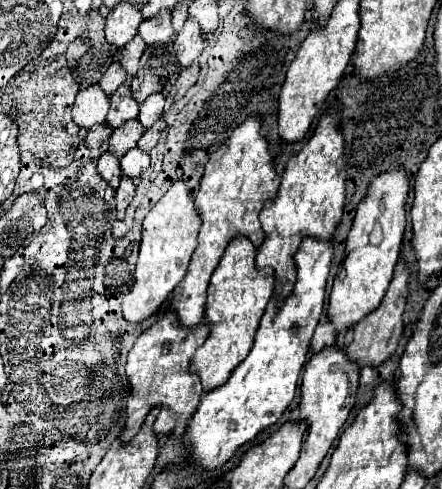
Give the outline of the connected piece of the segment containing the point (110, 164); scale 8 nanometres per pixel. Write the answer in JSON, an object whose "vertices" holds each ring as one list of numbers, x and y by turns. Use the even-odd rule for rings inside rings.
{"vertices":[[107,151,97,159,97,171,111,189,117,189,117,185,121,181,121,169,119,169,119,159,113,153]]}

